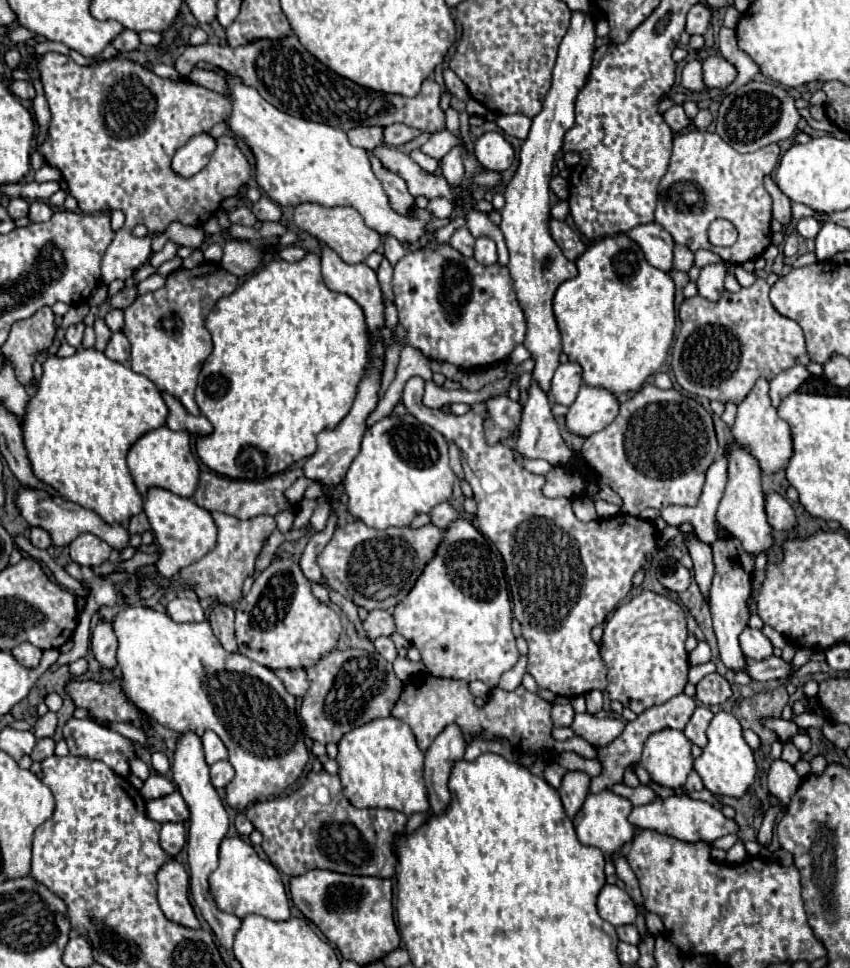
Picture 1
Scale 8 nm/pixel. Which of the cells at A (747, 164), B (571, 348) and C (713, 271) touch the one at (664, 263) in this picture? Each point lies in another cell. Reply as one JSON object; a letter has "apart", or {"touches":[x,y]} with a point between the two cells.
{"A":{"touches":[664,230]},"B":{"touches":[644,254]},"C":"apart"}

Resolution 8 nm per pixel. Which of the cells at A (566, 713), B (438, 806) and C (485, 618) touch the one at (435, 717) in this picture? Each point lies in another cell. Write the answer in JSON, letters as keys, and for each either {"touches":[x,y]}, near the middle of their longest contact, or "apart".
{"A":{"touches":[551,717]},"B":{"touches":[443,729]},"C":{"touches":[446,677]}}

